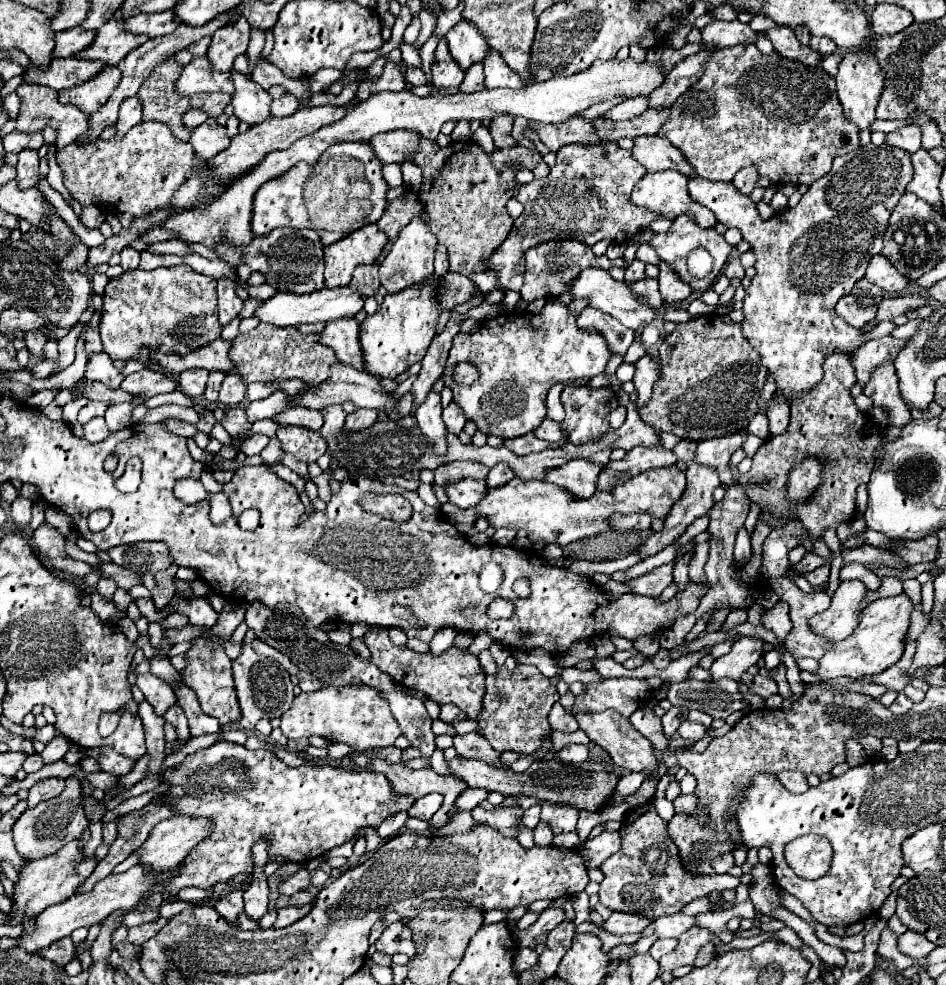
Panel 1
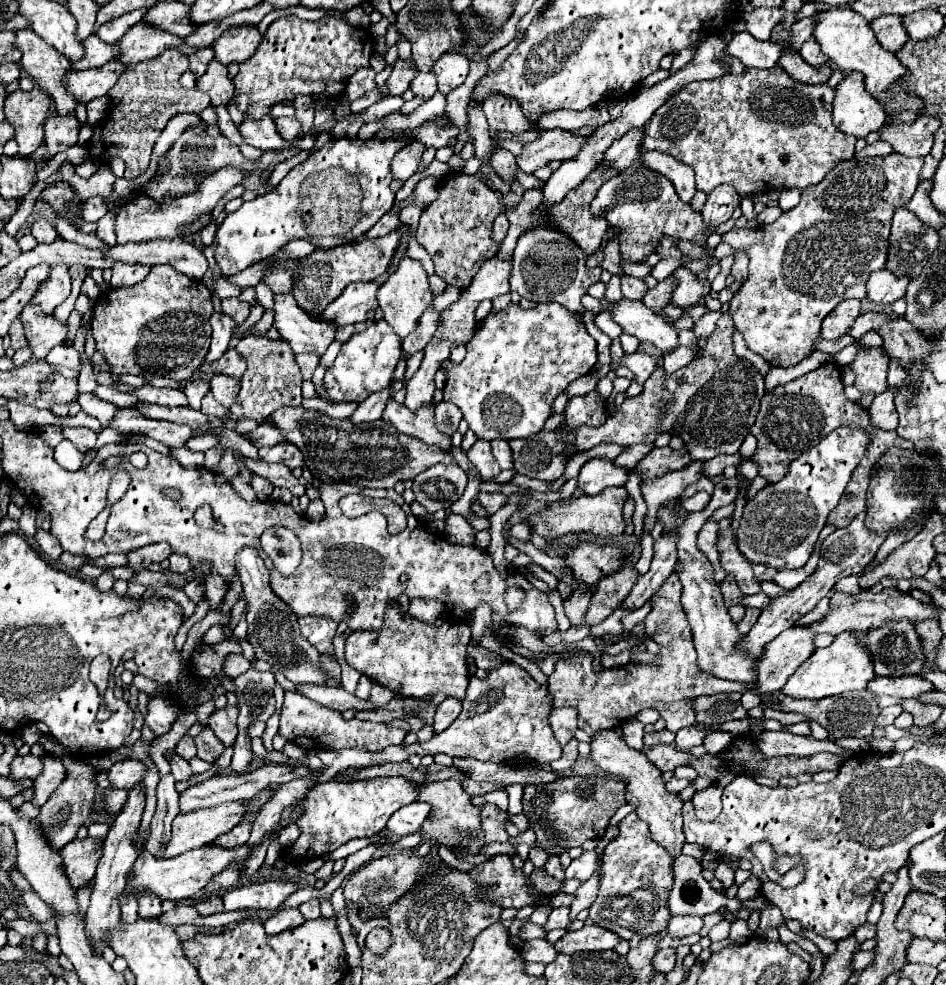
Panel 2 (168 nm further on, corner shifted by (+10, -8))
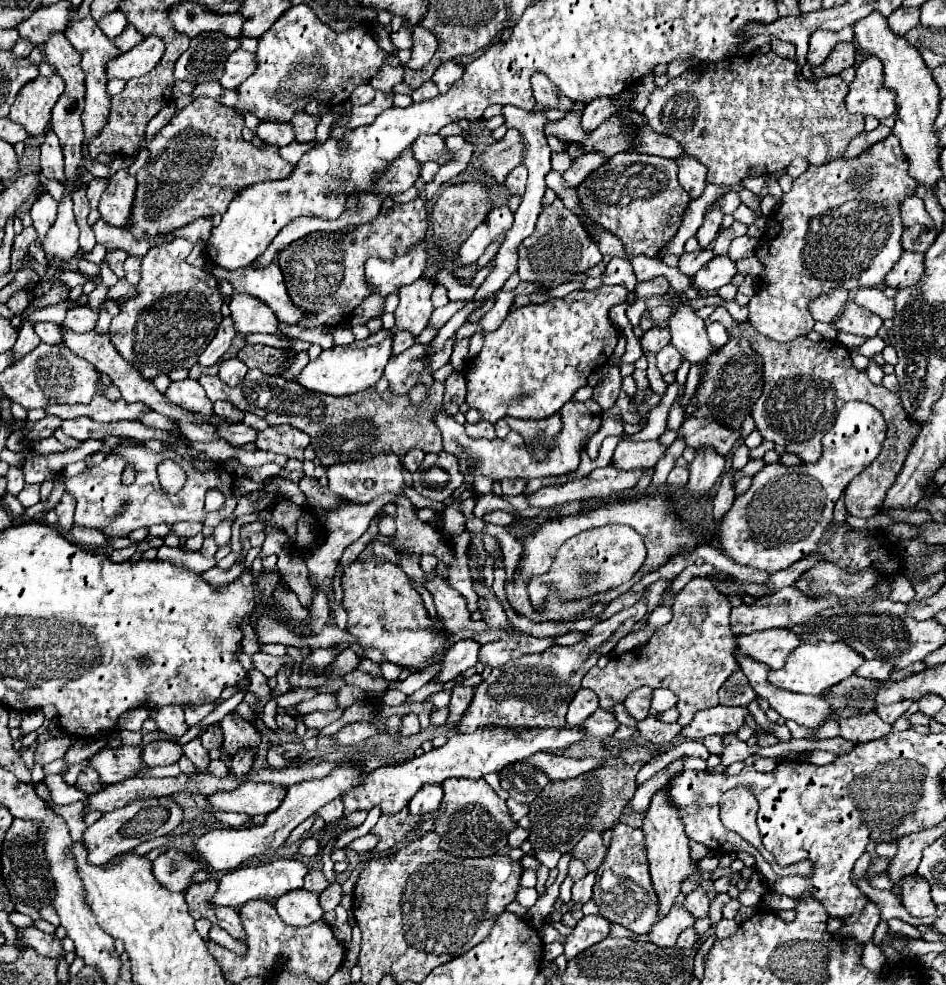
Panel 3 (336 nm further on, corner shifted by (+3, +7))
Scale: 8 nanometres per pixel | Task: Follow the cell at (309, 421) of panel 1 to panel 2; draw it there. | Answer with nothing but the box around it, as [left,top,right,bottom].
[248,424,284,448]

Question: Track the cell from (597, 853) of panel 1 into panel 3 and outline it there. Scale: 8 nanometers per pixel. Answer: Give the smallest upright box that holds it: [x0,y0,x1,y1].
[569,859,589,881]

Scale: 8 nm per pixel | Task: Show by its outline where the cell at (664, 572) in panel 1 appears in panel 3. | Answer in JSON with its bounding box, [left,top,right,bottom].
[583,577,739,727]

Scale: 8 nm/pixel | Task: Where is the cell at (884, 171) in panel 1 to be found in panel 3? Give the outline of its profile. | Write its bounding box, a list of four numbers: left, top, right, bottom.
[747,135,917,341]

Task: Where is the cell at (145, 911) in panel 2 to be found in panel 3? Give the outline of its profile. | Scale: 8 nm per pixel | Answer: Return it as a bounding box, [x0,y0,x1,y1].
[153,847,201,891]

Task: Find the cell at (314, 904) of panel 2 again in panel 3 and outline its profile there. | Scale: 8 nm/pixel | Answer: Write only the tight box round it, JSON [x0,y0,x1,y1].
[319,883,343,911]

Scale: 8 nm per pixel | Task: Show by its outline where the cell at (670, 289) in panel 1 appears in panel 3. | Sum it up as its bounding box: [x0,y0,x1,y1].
[693,257,737,291]

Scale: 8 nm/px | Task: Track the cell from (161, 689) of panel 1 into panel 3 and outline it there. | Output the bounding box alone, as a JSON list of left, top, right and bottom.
[155,705,189,735]

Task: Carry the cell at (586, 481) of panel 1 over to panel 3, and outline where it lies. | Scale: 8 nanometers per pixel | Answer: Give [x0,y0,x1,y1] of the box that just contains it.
[611,441,667,469]

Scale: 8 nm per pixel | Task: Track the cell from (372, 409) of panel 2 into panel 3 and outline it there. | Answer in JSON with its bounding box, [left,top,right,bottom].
[385,343,433,395]

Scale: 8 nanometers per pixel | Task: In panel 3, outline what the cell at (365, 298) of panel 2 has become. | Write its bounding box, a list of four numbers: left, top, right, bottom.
[365,243,427,297]

